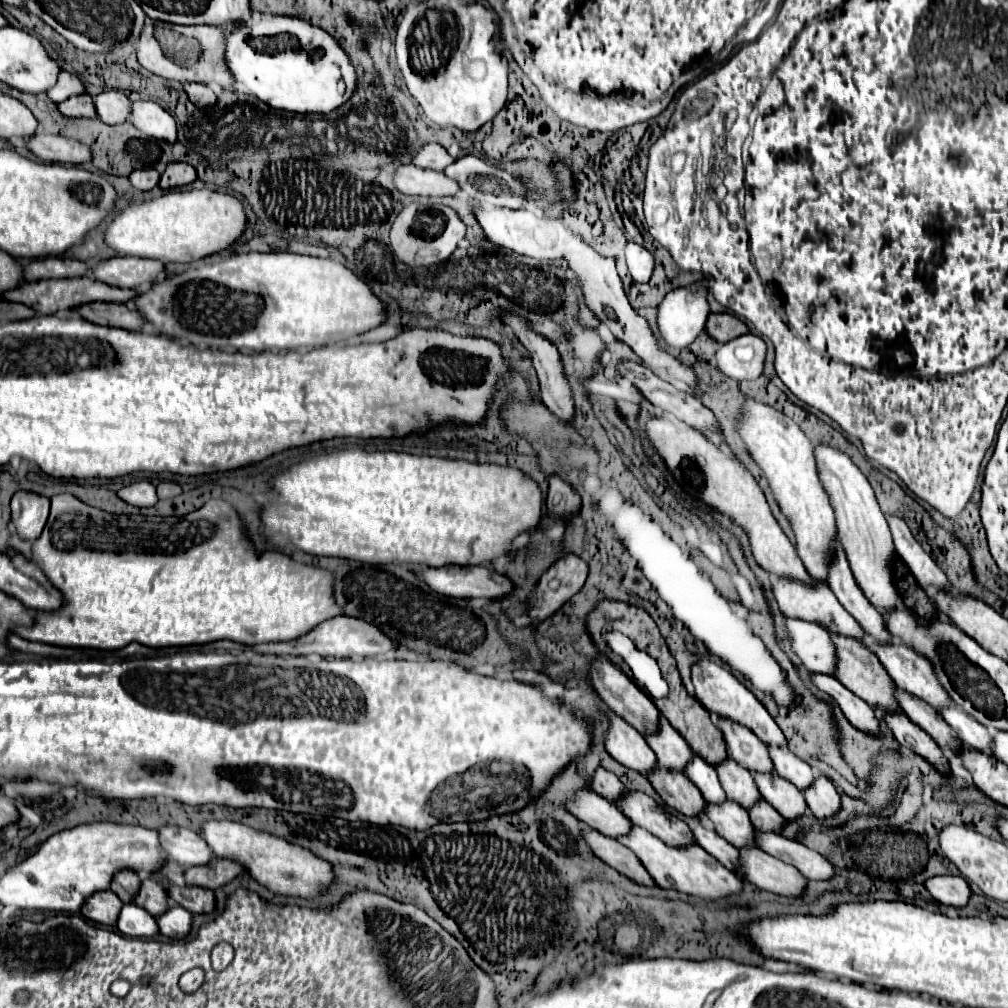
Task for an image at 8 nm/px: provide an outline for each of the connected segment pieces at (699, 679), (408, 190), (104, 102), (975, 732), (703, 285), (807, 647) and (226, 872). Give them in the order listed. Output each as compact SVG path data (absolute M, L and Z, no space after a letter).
M700 660L696 666L692 666L692 684L696 688L696 700L708 710L714 712L722 718L734 720L742 726L746 726L748 730L752 730L764 744L768 746L778 746L778 748L786 748L786 738L782 734L782 730L778 728L778 724L772 720L772 716L766 712L766 708L756 700L756 696L744 686L740 684L726 668L712 664L710 660Z
M414 164L400 166L394 182L400 192L412 196L456 196L460 192L458 182L444 176L444 172L422 170Z
M120 90L102 92L94 98L98 118L106 124L122 124L130 118L130 98Z
M958 706L944 708L940 714L950 724L950 728L954 730L954 734L964 742L966 748L972 748L976 752L990 754L992 734L990 734L990 730L986 726L982 726L980 722L976 722L972 716L968 716Z
M696 282L666 294L658 306L658 326L666 346L682 350L704 330L706 316L710 314L708 288L708 282Z
M786 618L786 626L792 636L792 648L804 666L812 674L836 676L836 648L830 634L816 624L794 618Z
M214 858L208 866L202 868L188 868L184 870L184 880L190 886L202 886L202 888L210 888L216 890L224 884L228 884L232 878L236 878L242 872L240 864L234 864L230 860L220 860Z

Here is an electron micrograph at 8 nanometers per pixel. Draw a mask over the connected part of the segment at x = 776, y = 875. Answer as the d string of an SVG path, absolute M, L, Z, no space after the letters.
M760 848L740 850L740 874L754 886L786 898L800 898L806 892L808 880L794 866L762 852Z

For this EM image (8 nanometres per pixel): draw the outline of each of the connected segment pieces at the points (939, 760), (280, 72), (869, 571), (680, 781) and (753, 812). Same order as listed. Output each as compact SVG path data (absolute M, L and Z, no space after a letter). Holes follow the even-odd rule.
M890 714L882 716L886 720L886 726L890 728L890 732L894 734L894 738L902 744L908 746L910 750L914 750L918 756L922 756L926 762L932 764L934 770L938 770L942 776L950 776L950 764L944 758L942 750L938 748L938 744L920 728L916 726L908 716L894 716L890 718Z
M254 16L224 34L226 64L236 84L272 108L300 114L326 114L342 106L356 92L356 68L340 42L304 20Z
M816 444L814 452L818 460L820 480L836 512L838 538L846 552L850 570L854 572L854 580L858 580L858 586L862 588L862 592L866 592L870 604L874 604L874 608L878 608L886 616L886 608L900 608L900 596L892 580L892 564L896 548L886 518L876 502L874 490L866 480L866 476L858 470L858 466L854 466L854 462L846 454L832 450L828 444Z
M656 768L656 772L648 774L648 780L652 782L660 798L684 816L700 816L702 808L706 808L706 800L702 798L700 790L682 772Z
M760 800L754 808L750 808L748 814L758 832L778 832L786 826L786 820L766 800ZM778 826L782 826L782 828L778 828Z

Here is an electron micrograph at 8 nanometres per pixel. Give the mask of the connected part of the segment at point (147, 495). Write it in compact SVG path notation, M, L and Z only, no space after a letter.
M134 482L124 486L118 496L132 506L154 506L158 502L156 488L150 482Z

